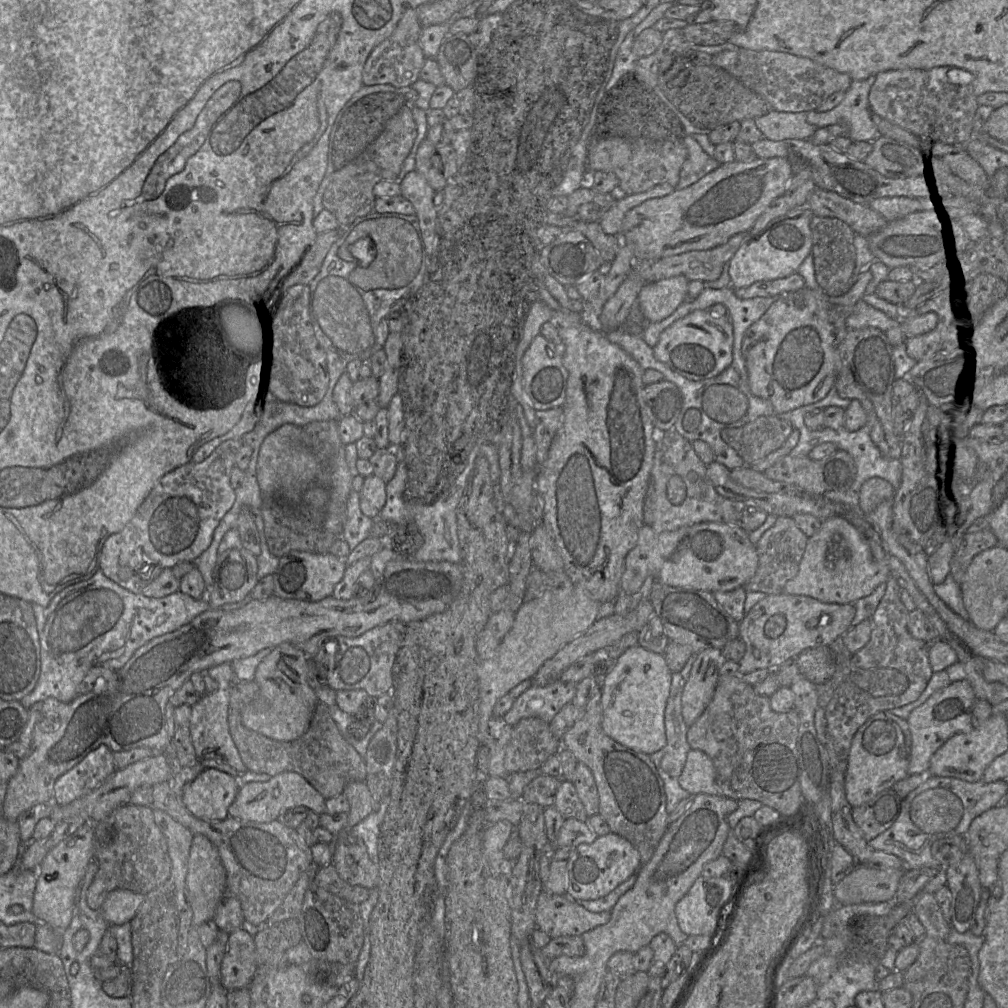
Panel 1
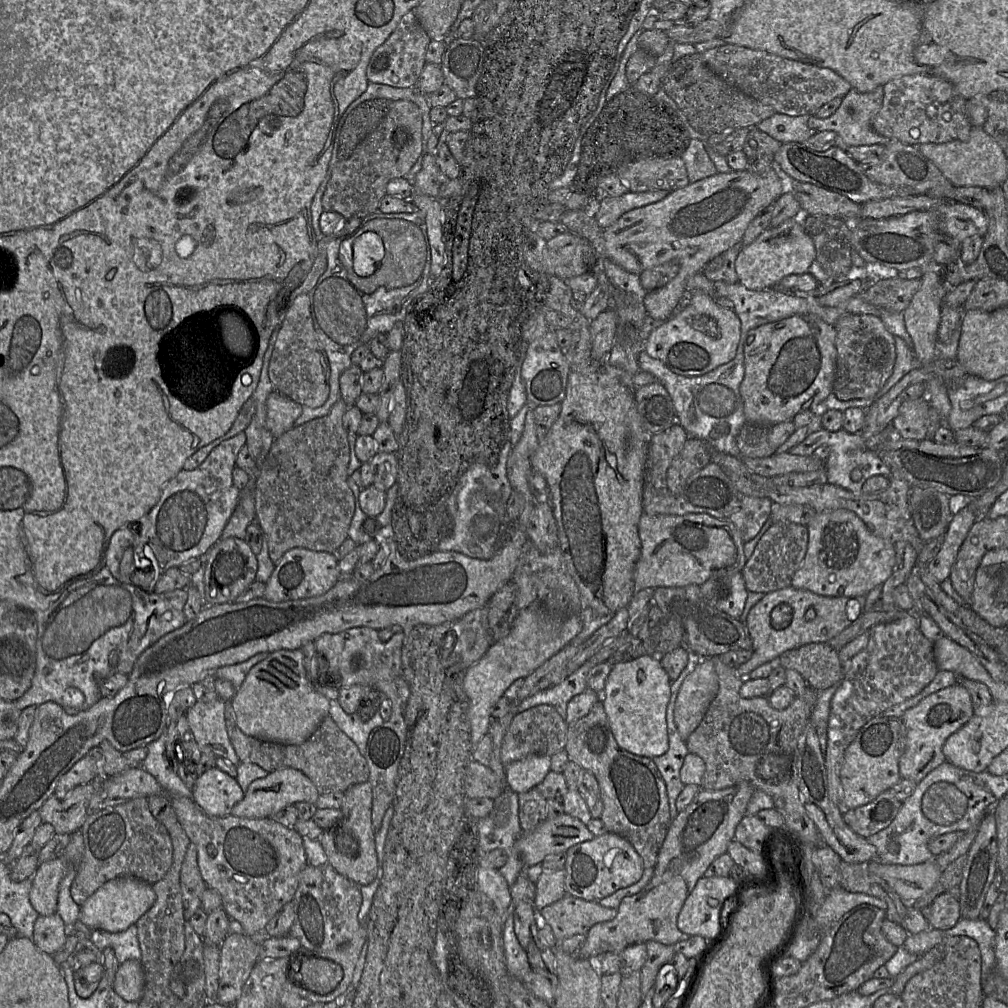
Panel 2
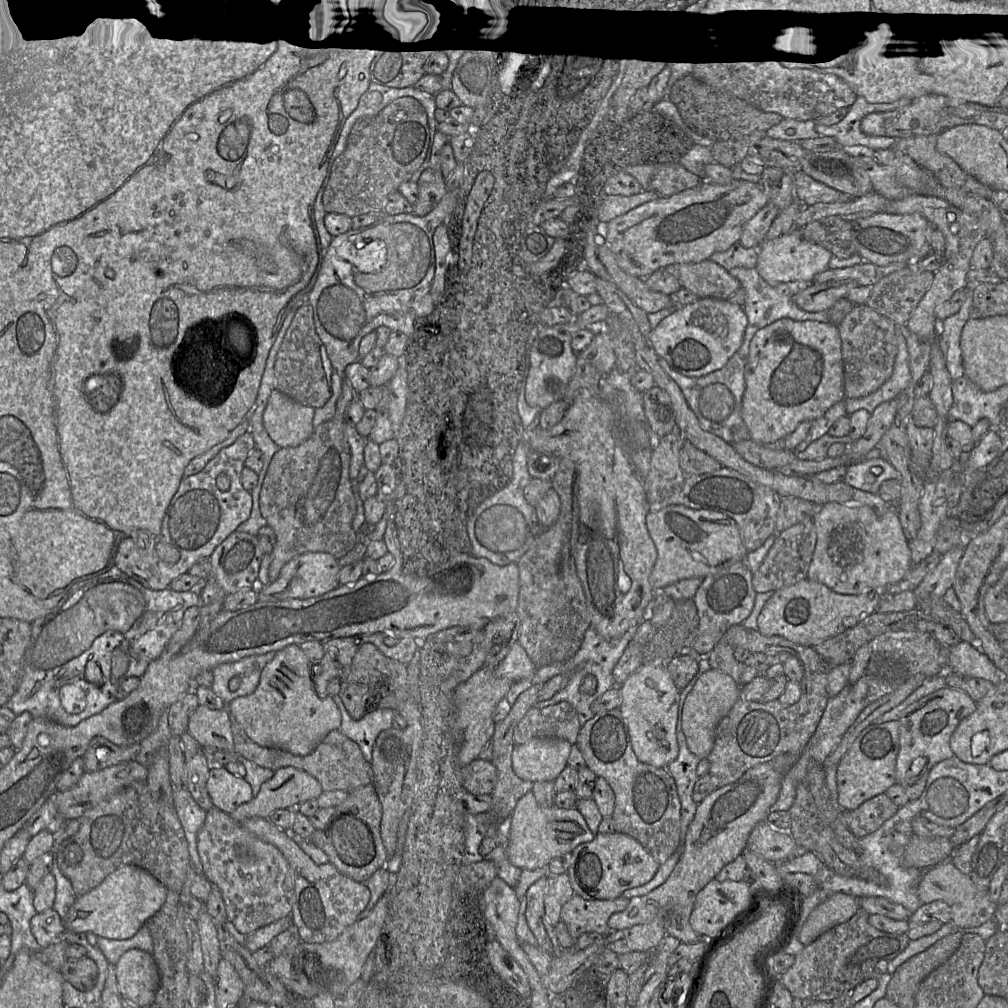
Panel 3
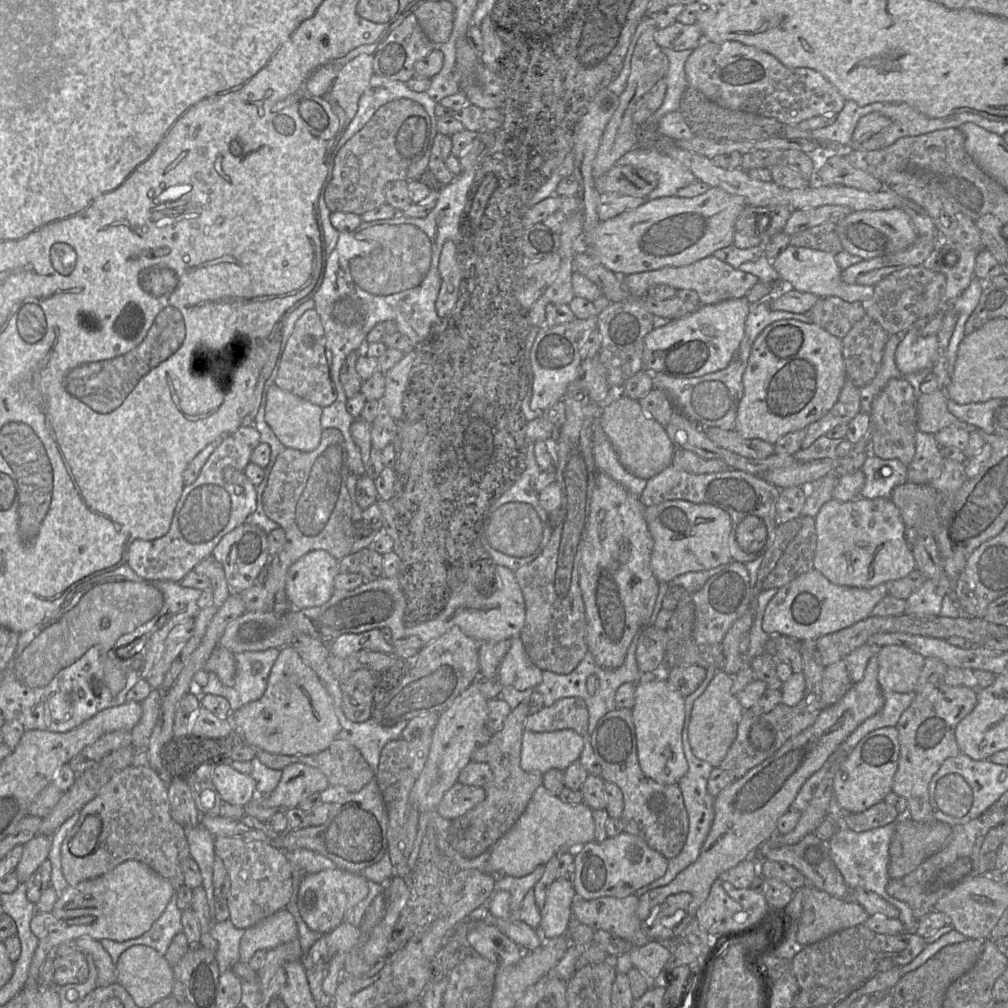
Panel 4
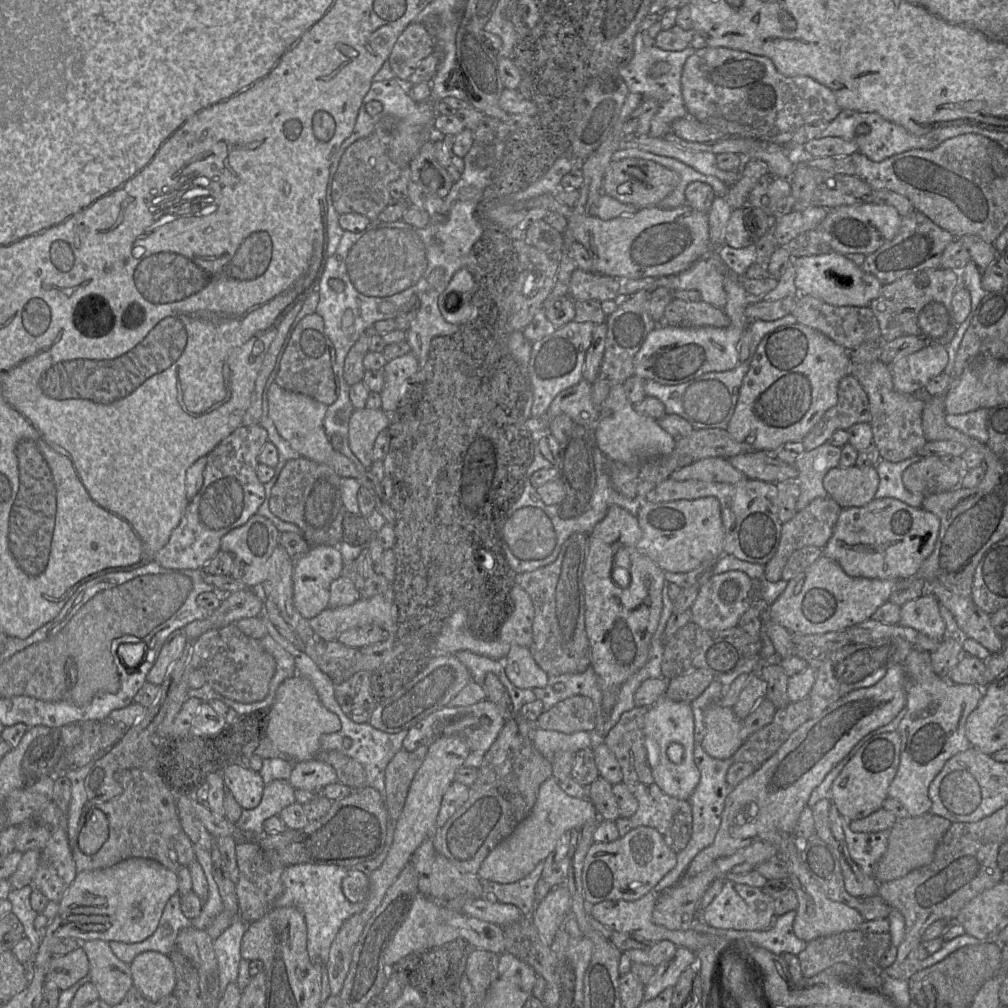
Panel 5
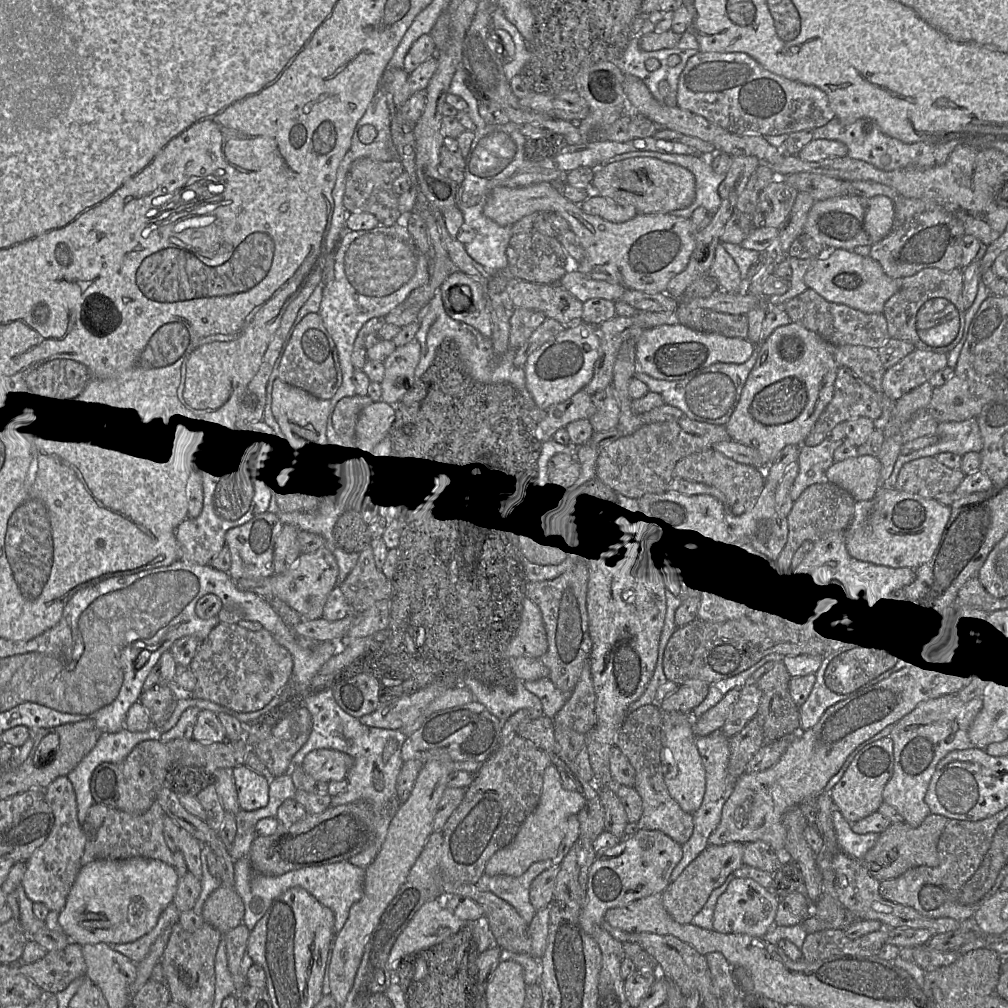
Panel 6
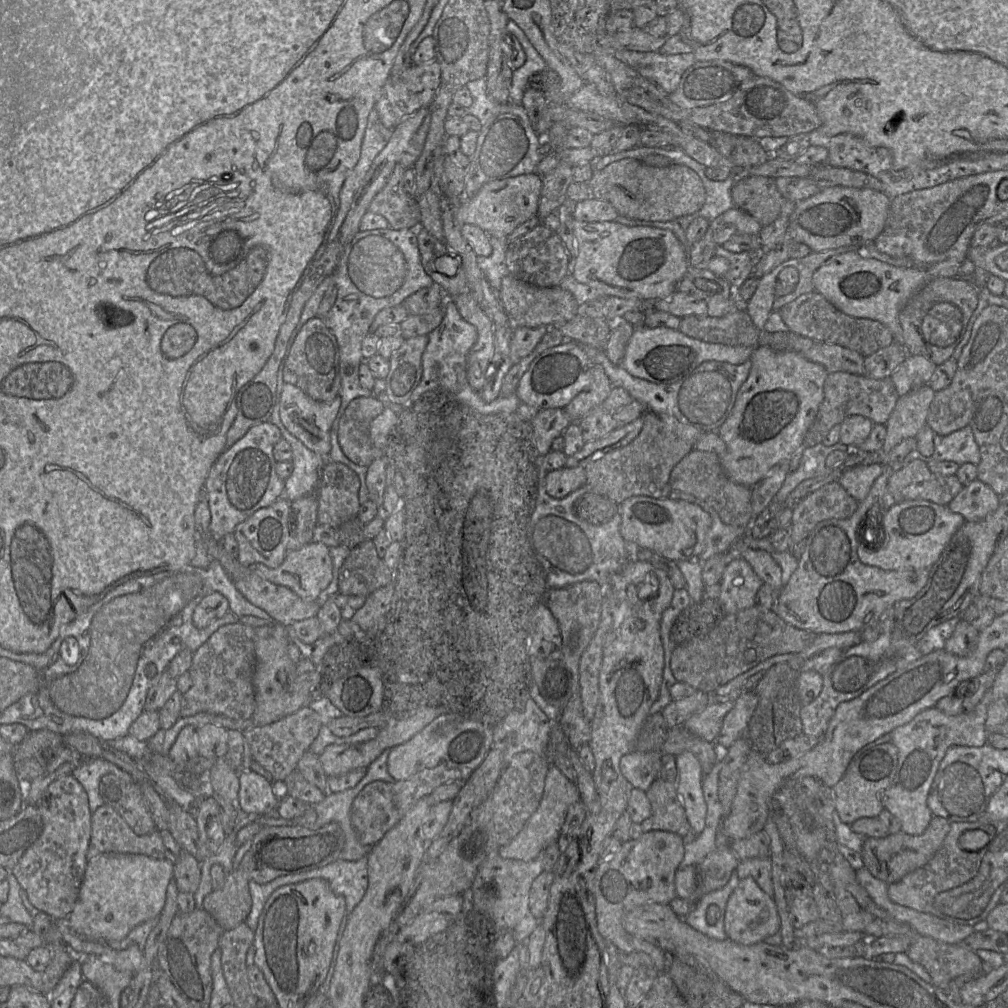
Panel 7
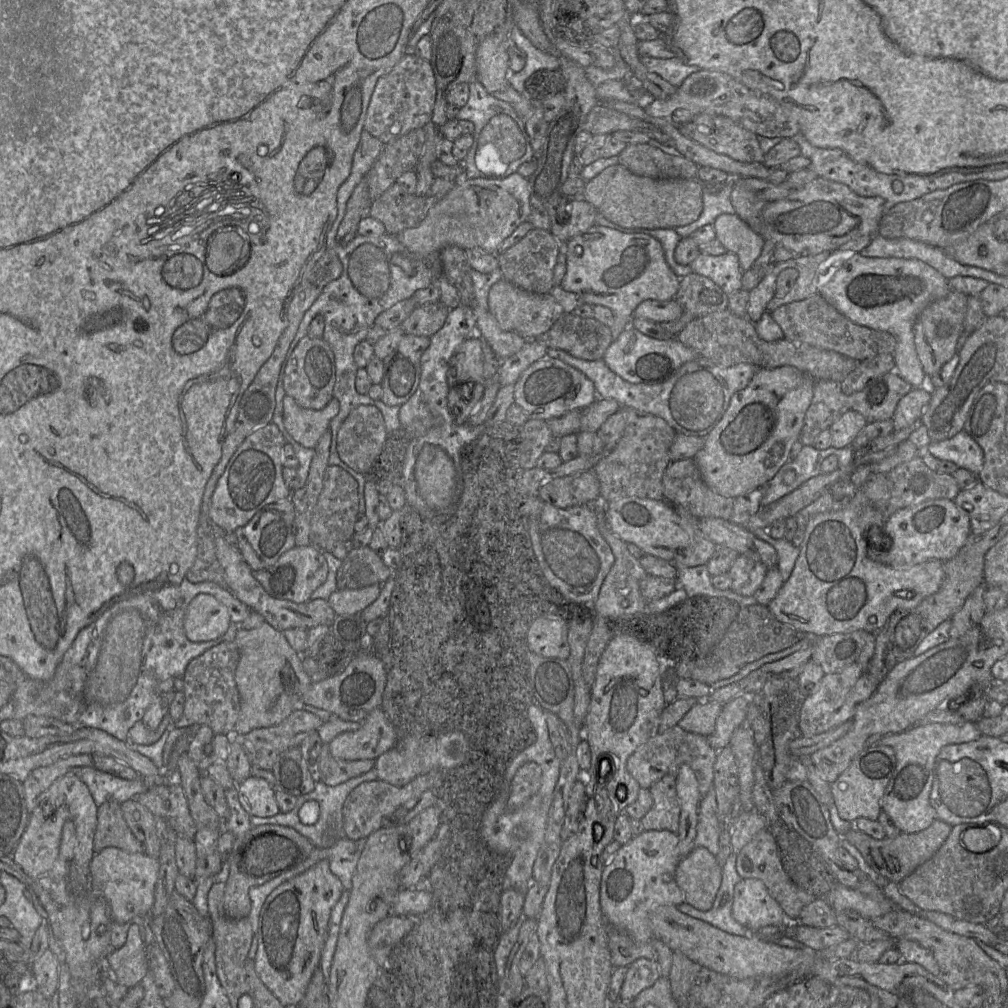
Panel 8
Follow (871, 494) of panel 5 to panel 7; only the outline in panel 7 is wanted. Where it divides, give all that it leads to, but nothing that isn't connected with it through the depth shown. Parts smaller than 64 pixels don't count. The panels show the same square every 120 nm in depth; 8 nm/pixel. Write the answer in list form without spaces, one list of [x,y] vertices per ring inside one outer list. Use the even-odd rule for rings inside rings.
[[[859,464],[845,470],[838,483],[858,502],[868,495],[873,483],[884,471],[881,464]]]

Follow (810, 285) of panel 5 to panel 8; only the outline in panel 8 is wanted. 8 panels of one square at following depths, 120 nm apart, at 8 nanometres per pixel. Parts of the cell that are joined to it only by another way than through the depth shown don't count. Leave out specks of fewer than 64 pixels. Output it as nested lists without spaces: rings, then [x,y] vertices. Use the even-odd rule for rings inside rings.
[[[855,254],[819,276],[819,293],[846,314],[861,315],[865,324],[890,331],[896,338],[896,372],[912,387],[923,386],[926,376],[919,366],[913,324],[933,301],[952,291],[977,296],[989,282],[971,276],[946,278],[938,270],[916,259],[878,258]]]

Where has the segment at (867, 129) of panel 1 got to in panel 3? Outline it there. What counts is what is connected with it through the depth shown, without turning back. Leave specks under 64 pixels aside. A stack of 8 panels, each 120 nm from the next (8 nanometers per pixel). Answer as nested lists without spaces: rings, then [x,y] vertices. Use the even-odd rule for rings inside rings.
[[[856,96],[856,99],[854,99],[854,103],[846,109],[846,115],[838,123],[829,126],[815,123],[814,129],[820,136],[832,137],[836,141],[837,146],[843,149],[852,149],[852,151],[874,151],[879,149],[887,149],[894,145],[896,139],[886,136],[868,136],[860,130],[860,121],[864,116],[872,112],[892,111],[908,105],[911,100],[913,99],[900,98],[898,100],[886,103],[869,103],[863,97]]]

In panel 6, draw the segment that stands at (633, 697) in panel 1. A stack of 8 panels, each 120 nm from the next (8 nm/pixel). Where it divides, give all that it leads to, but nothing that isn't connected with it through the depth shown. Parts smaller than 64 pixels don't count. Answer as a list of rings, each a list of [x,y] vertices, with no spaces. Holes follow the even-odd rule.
[[[665,713],[663,720],[664,750],[669,749],[676,767],[666,773],[666,785],[670,795],[681,808],[690,814],[699,809],[706,789],[705,769],[696,746],[696,735],[692,729],[690,714]]]

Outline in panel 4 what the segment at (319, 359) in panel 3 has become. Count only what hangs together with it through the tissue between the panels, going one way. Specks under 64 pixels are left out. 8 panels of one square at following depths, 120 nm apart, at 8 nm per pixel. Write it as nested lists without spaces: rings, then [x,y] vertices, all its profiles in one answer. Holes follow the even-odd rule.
[[[314,309],[307,310],[296,321],[293,331],[281,354],[274,384],[321,408],[331,405],[336,399],[336,389],[330,378],[331,351],[327,347],[320,317]]]

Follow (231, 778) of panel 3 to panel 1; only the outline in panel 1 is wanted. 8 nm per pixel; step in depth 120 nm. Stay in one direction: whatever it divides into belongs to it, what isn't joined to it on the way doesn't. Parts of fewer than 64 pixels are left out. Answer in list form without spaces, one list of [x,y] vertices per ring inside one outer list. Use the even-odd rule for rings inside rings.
[[[204,769],[193,781],[185,784],[181,799],[188,811],[203,820],[223,820],[228,817],[228,808],[239,791],[235,777],[216,769]]]

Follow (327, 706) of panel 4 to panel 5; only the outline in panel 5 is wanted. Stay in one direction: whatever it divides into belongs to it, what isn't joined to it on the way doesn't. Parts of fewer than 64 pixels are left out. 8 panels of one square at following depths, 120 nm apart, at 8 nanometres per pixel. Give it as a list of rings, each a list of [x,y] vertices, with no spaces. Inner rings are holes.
[[[295,674],[279,685],[269,708],[264,735],[284,757],[292,761],[304,761],[314,759],[321,750],[320,737],[323,734],[338,732],[340,729],[339,717],[322,704],[312,683],[307,678]]]

